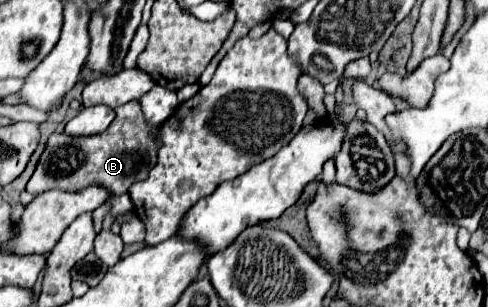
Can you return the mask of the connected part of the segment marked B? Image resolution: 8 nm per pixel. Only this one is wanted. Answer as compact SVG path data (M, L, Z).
M130 101L116 107L116 119L100 135L68 137L66 133L52 133L26 191L38 195L48 189L80 191L90 185L102 185L114 195L124 195L132 183L148 177L158 157L158 145L158 127L144 121L138 101Z

